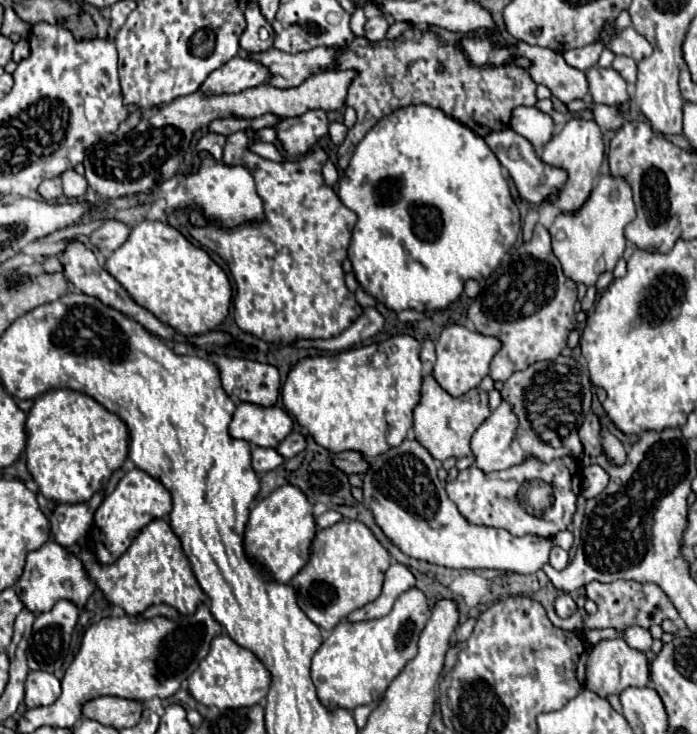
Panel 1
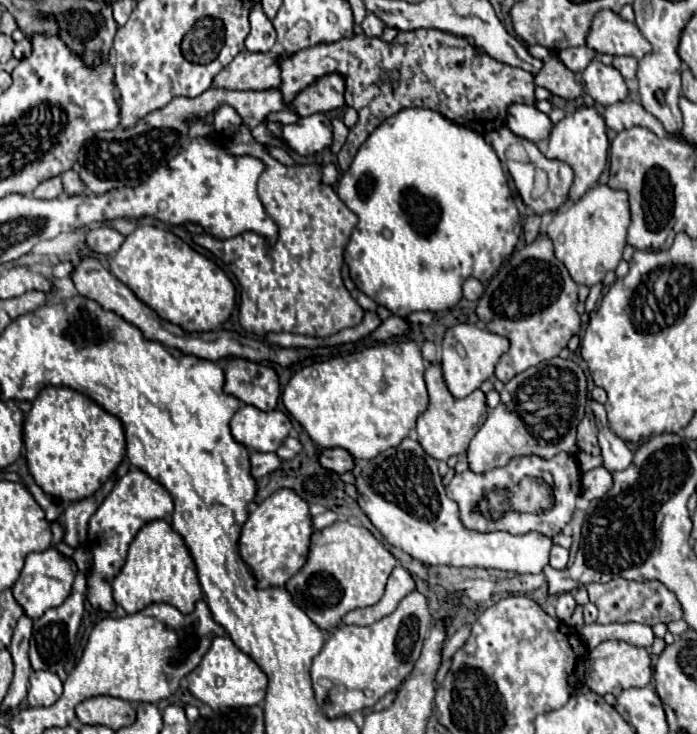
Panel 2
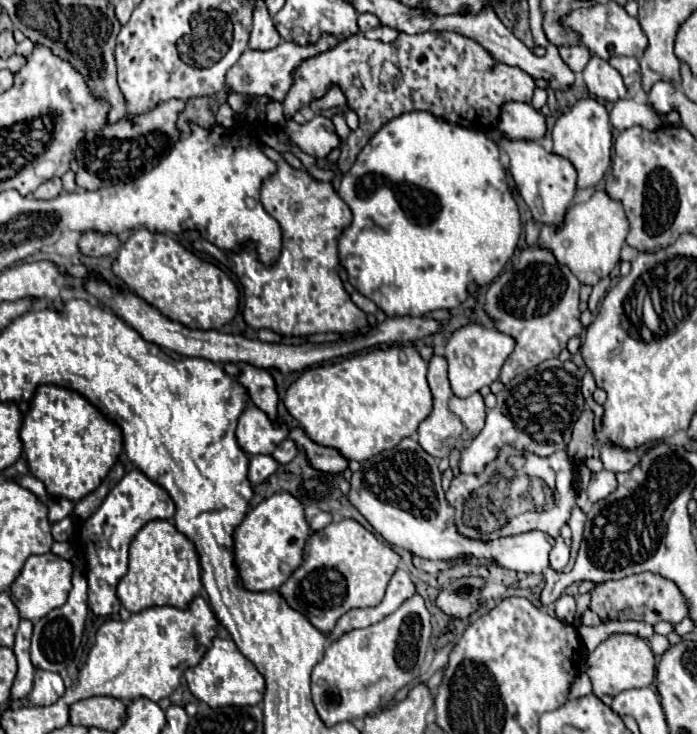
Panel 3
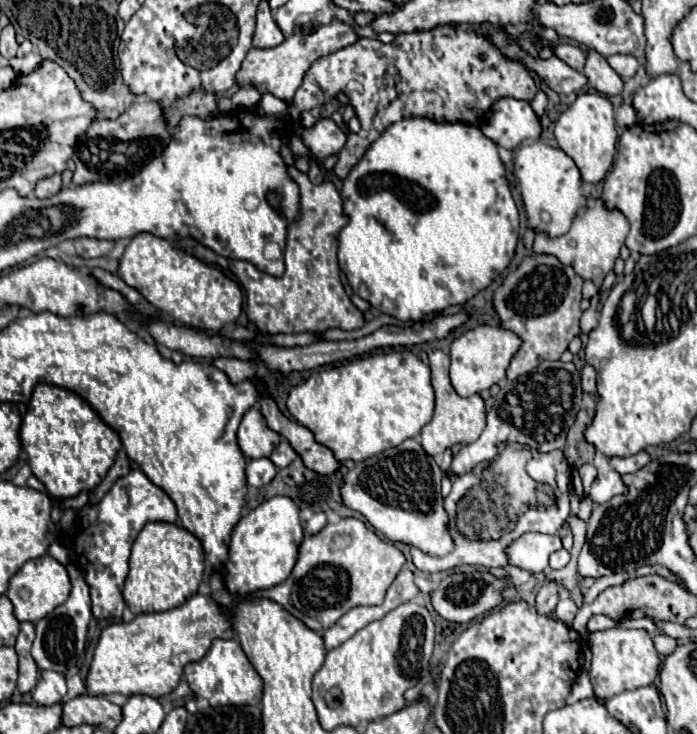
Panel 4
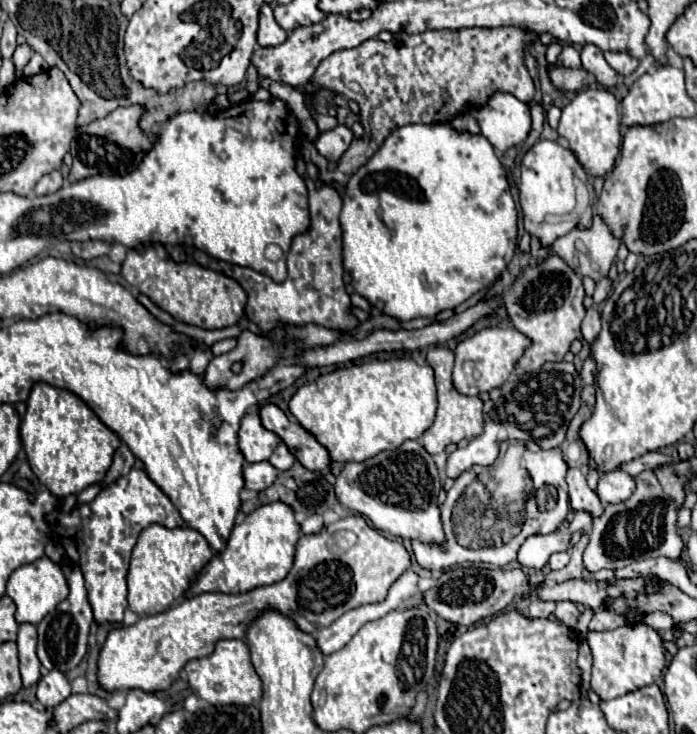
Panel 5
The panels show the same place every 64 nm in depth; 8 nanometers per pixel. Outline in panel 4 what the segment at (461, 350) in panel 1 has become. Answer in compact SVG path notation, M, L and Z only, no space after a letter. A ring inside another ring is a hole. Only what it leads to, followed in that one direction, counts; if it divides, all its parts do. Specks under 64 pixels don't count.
M478 326L474 330L464 332L460 338L456 338L450 346L450 380L454 390L460 396L472 396L478 394L500 380L506 378L506 370L510 366L510 360L520 350L522 340L512 330L506 328L494 328L494 326Z

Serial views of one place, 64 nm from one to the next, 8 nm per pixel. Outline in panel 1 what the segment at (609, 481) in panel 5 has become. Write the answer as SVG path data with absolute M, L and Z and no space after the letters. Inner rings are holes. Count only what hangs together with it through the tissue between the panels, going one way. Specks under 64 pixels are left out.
M586 466L582 470L582 496L584 498L596 498L598 494L604 492L608 486L608 472L600 466Z

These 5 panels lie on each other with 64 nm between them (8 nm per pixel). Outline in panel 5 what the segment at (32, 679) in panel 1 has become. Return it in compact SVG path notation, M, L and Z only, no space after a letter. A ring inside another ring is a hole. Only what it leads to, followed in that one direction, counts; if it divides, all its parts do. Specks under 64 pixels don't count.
M52 670L40 678L36 696L46 708L54 708L72 694L72 686L60 670Z

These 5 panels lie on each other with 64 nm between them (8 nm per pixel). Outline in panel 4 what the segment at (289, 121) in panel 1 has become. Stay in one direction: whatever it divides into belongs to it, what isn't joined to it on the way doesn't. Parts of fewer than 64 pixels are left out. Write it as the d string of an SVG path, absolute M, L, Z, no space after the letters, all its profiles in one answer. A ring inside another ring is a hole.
M322 118L316 126L304 128L300 132L302 132L304 144L320 160L324 160L332 154L338 154L344 148L346 138L348 138L348 134L330 118Z

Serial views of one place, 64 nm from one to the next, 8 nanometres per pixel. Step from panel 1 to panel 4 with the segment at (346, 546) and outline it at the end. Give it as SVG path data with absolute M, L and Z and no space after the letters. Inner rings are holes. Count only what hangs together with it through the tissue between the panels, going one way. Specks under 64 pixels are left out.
M342 518L338 524L326 524L318 534L304 536L296 566L282 584L252 592L248 598L274 600L316 632L316 626L330 628L354 606L382 604L388 586L404 564L406 558L394 542L380 538L358 518Z

